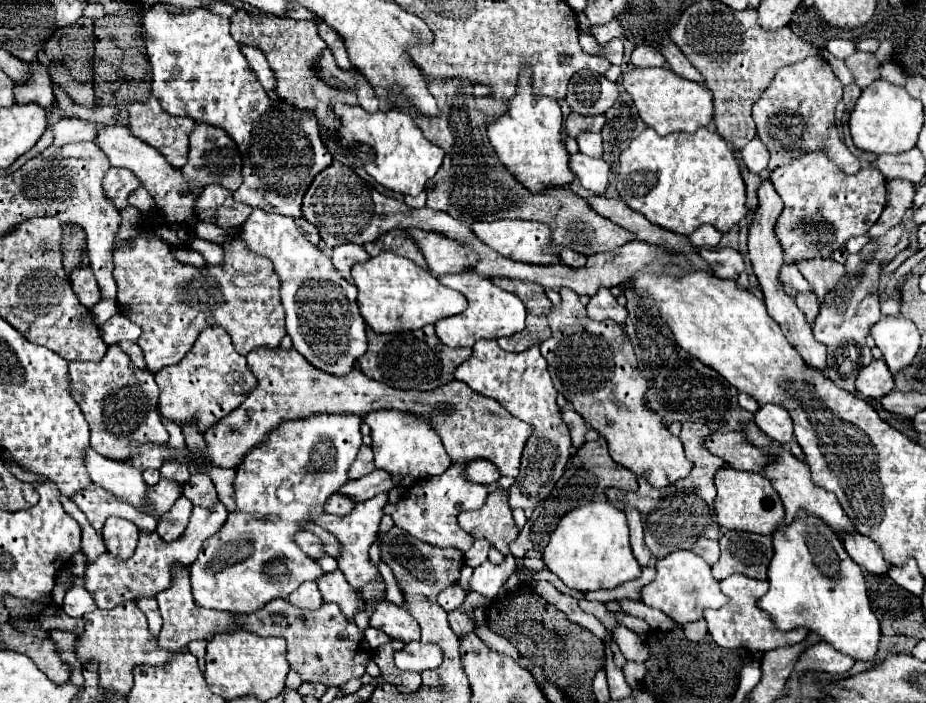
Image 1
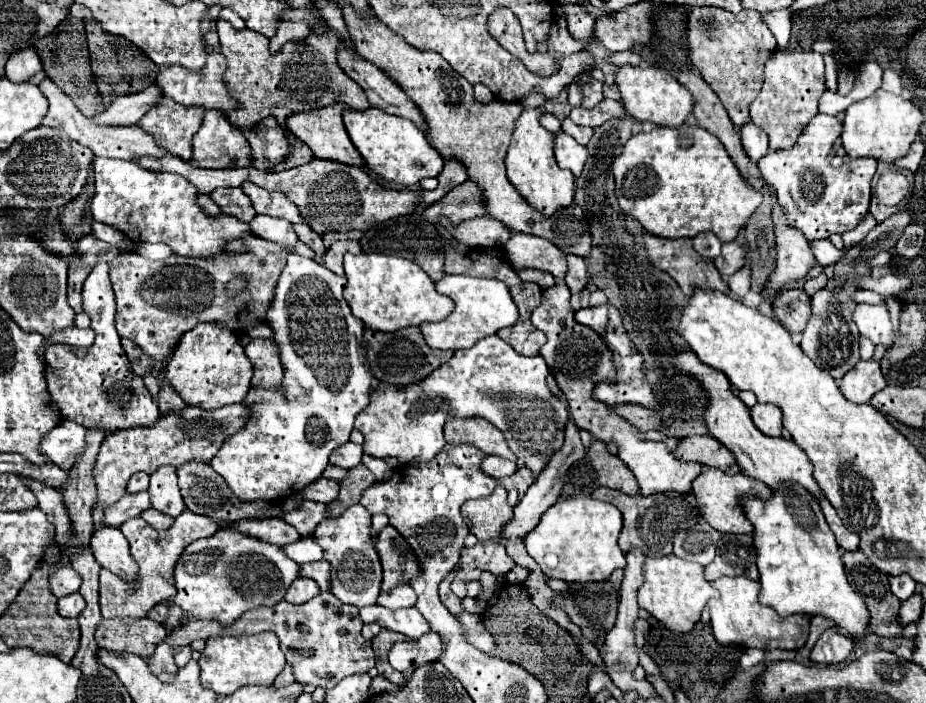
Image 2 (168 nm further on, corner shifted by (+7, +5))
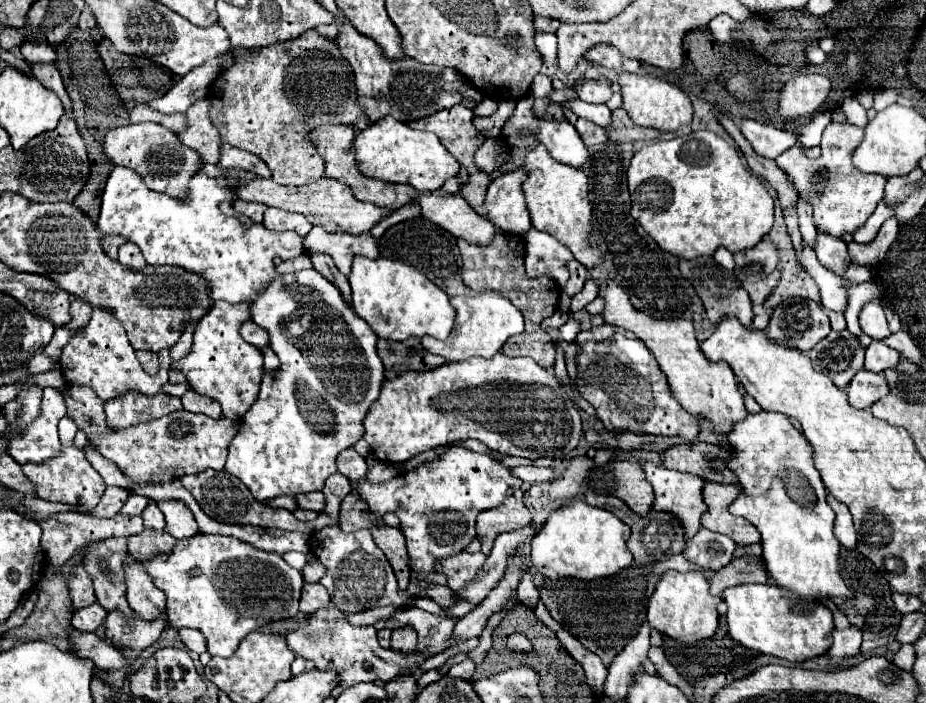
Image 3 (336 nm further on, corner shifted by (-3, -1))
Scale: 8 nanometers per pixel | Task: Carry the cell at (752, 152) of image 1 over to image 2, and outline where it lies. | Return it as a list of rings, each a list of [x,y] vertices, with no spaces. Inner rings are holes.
[[[749,122],[739,130],[739,134],[741,134],[743,148],[745,148],[751,162],[757,162],[759,158],[763,158],[767,154],[767,150],[769,150],[767,134],[763,134],[763,130],[759,130],[759,126]]]

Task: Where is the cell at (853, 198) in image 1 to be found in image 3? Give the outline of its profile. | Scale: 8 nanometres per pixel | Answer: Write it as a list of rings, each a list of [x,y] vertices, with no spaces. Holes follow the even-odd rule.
[[[831,122],[823,132],[819,158],[807,158],[801,146],[791,148],[777,158],[777,166],[785,174],[795,178],[795,188],[799,196],[807,198],[813,204],[813,218],[817,228],[821,232],[829,232],[835,238],[841,238],[845,232],[855,232],[861,224],[865,224],[865,220],[873,214],[873,210],[885,196],[887,178],[879,174],[859,172],[851,162],[851,156],[861,144],[861,140],[863,128],[857,128],[849,122]]]

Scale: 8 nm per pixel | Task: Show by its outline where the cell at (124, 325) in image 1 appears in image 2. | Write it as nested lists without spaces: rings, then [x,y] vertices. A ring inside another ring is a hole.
[[[71,328],[71,330],[63,330],[63,334],[55,334],[55,338],[45,340],[45,346],[53,344],[53,342],[61,342],[61,344],[69,344],[69,346],[91,346],[93,340],[95,340],[95,330]]]

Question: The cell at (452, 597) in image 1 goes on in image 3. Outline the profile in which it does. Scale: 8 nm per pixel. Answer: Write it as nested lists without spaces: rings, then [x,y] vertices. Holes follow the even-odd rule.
[[[463,550],[463,552],[457,552],[457,554],[451,554],[447,558],[437,560],[435,572],[445,574],[447,586],[453,588],[453,592],[459,592],[469,580],[473,580],[473,576],[477,574],[477,570],[485,562],[485,558],[487,556],[483,552],[469,554]]]

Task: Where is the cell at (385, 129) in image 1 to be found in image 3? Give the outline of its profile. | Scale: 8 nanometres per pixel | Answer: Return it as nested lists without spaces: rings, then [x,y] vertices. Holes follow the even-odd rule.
[[[387,116],[385,120],[373,122],[363,132],[357,132],[355,138],[355,156],[359,172],[373,180],[395,182],[395,184],[411,184],[421,192],[439,190],[445,180],[459,174],[459,162],[441,146],[437,136],[431,132],[413,130],[409,124]]]

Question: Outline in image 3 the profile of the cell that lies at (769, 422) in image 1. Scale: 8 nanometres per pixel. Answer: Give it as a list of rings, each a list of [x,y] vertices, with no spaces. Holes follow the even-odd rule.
[[[763,410],[737,422],[727,434],[727,442],[731,458],[725,462],[725,466],[735,474],[737,486],[741,488],[741,494],[733,500],[729,512],[747,518],[761,532],[763,558],[775,584],[801,596],[803,600],[799,606],[805,602],[819,602],[819,598],[851,598],[851,590],[845,586],[839,574],[841,544],[833,534],[835,514],[825,500],[827,490],[817,468],[813,466],[813,446],[807,442],[807,438],[789,422],[785,414]]]

